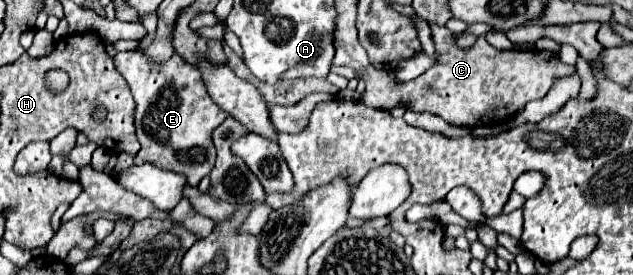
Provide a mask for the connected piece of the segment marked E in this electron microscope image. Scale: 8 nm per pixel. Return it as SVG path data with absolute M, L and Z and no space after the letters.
M119 52L113 56L113 62L119 70L119 74L125 78L127 86L131 88L131 94L135 98L135 128L137 128L137 138L141 142L141 150L135 156L137 164L151 162L153 166L161 170L171 170L175 174L185 174L189 176L189 184L197 186L201 178L209 176L213 170L215 162L215 146L211 142L211 132L229 116L225 110L221 110L207 94L203 86L203 78L199 70L185 62L179 54L173 54L171 60L165 64L151 64L147 58L139 52Z

